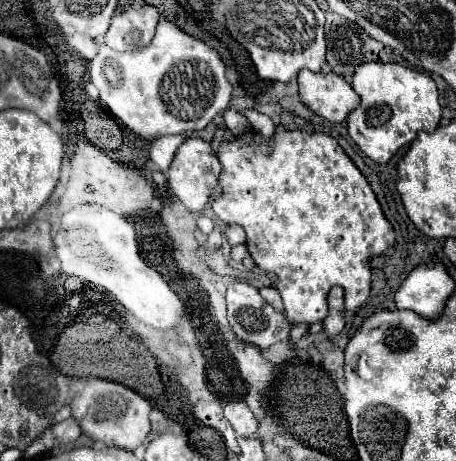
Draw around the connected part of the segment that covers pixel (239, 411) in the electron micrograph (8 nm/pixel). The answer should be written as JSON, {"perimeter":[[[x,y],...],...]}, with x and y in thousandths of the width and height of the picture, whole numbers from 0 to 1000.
{"perimeter":[[[529,868],[498,872],[493,876],[493,907],[507,915],[520,946],[533,946],[533,950],[559,946],[564,911],[537,872],[529,872]]]}

